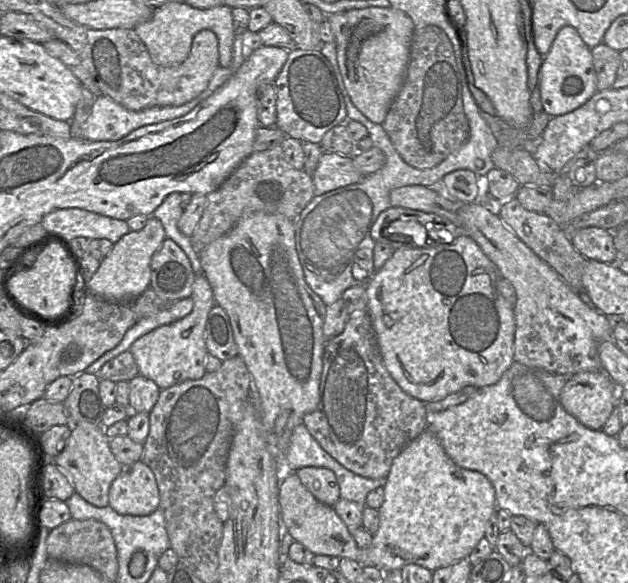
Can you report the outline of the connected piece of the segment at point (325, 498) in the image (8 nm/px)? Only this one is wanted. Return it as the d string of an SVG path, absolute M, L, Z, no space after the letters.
M303 467L295 471L305 488L321 503L334 507L340 499L340 487L328 468Z

